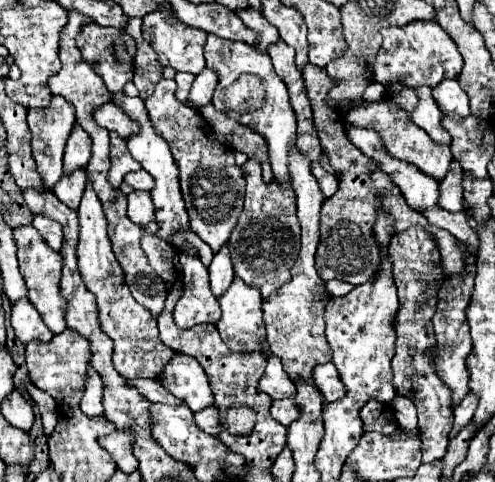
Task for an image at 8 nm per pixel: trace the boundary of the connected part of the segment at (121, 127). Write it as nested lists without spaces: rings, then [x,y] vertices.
[[[104,103],[98,107],[94,111],[94,121],[108,131],[116,131],[122,139],[128,139],[136,131],[136,125],[130,121],[130,117],[122,113],[122,109],[114,103]]]

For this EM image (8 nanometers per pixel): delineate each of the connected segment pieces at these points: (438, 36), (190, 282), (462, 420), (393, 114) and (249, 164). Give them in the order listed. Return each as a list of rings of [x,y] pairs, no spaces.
[[[414,21],[404,27],[384,27],[382,47],[376,55],[374,77],[382,85],[400,83],[404,87],[436,87],[442,79],[458,79],[462,55],[450,35],[434,21]]]
[[[180,253],[184,295],[174,309],[174,323],[182,329],[190,329],[198,323],[218,323],[220,305],[208,285],[208,269],[196,255]]]
[[[468,393],[466,399],[462,399],[462,403],[454,409],[454,427],[450,431],[450,439],[454,439],[458,435],[458,431],[464,429],[472,421],[476,405],[478,405],[478,397],[472,395],[472,393]]]
[[[384,99],[382,103],[364,103],[362,107],[354,107],[354,109],[346,111],[344,121],[352,127],[370,127],[370,129],[378,131],[378,135],[384,143],[384,149],[390,157],[396,157],[400,161],[416,165],[424,175],[430,175],[436,181],[446,177],[446,173],[450,169],[450,163],[454,161],[452,151],[450,151],[448,145],[438,145],[432,139],[428,139],[426,131],[416,127],[408,119],[408,115],[402,109],[398,109],[390,99]]]
[[[248,159],[242,165],[246,177],[246,199],[244,211],[232,231],[228,249],[234,263],[234,273],[246,285],[258,287],[262,297],[268,299],[278,287],[290,279],[290,269],[294,267],[300,251],[300,223],[296,217],[296,195],[290,187],[278,183],[264,183],[262,169],[256,159]]]

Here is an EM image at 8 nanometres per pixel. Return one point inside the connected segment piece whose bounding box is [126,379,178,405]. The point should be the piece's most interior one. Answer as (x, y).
(151, 389)

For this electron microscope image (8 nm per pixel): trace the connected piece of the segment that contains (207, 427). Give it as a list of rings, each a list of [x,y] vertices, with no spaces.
[[[210,405],[210,407],[206,407],[206,409],[202,409],[202,411],[198,411],[198,413],[194,413],[194,419],[196,419],[196,425],[204,431],[204,433],[208,433],[208,435],[218,435],[218,409],[214,407],[214,405]]]

